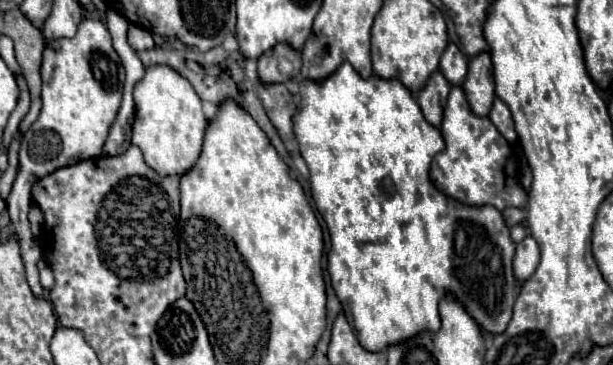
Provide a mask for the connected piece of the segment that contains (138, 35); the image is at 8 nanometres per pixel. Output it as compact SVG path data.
M130 25L130 47L136 49L136 51L152 49L154 47L154 39L152 39L152 35L146 29Z

